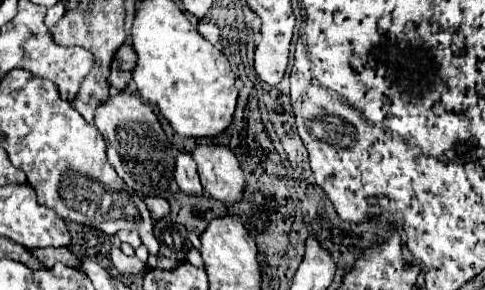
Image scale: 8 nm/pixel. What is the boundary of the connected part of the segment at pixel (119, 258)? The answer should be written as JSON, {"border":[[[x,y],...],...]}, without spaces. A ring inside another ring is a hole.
{"border":[[[112,246],[112,264],[120,274],[142,274],[146,270],[146,264],[140,262],[136,256],[126,256],[118,246]]]}

